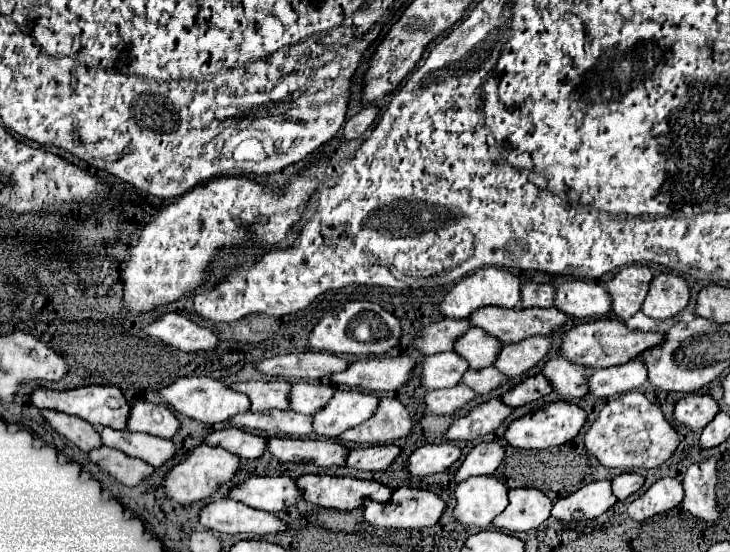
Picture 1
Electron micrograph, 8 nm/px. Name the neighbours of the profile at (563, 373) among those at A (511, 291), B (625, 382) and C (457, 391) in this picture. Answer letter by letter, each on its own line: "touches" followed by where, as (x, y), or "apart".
A: apart
B: touches (585, 383)
C: apart

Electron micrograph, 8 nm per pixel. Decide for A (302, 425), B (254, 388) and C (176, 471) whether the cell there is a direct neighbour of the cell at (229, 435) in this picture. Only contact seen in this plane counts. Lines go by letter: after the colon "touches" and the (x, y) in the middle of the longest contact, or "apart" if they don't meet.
A: touches (248, 431)
B: apart
C: touches (223, 449)

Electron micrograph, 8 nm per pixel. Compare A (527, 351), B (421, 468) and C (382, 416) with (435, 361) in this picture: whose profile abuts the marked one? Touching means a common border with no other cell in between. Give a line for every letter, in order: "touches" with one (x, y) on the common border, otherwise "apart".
A: apart
B: apart
C: apart

